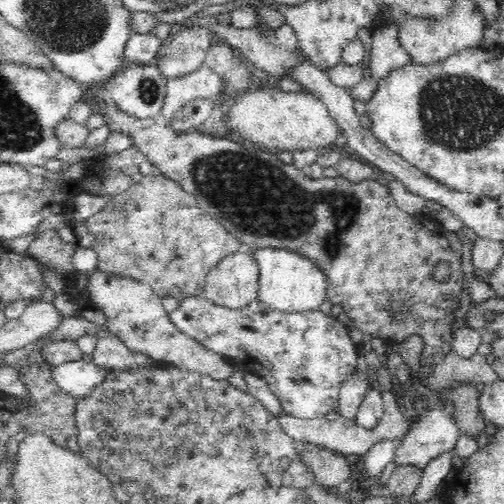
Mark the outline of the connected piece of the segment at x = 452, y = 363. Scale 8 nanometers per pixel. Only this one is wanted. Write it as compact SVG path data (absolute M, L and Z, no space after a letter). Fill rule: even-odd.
M452 350L428 374L427 388L440 392L457 381L477 382L482 387L500 379L485 356L477 353L472 357L462 357Z

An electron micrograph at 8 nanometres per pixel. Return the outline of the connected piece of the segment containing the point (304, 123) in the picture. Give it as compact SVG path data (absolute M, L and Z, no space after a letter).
M277 88L250 91L238 97L224 118L231 130L242 137L242 142L277 152L309 149L324 152L340 136L340 129L324 103L302 91L283 92Z

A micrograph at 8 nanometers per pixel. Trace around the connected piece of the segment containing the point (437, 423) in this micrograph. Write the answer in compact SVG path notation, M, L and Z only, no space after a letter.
M441 399L435 405L427 404L429 409L421 417L418 417L417 421L413 422L411 429L408 431L408 434L404 435L402 441L397 442L393 461L394 466L412 465L413 467L423 469L436 456L454 450L459 430L456 426L456 421L453 419L454 415L452 416L452 414L442 409L443 401L445 400Z

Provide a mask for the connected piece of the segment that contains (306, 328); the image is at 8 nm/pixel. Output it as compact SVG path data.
M203 295L182 299L179 307L169 315L178 330L196 339L217 356L222 356L236 370L262 376L270 390L280 400L283 410L290 416L324 418L328 412L339 411L342 382L346 380L348 374L356 370L359 351L350 337L349 329L336 317L324 314L319 308L304 312L282 312L258 298L244 308L228 308L208 300Z

